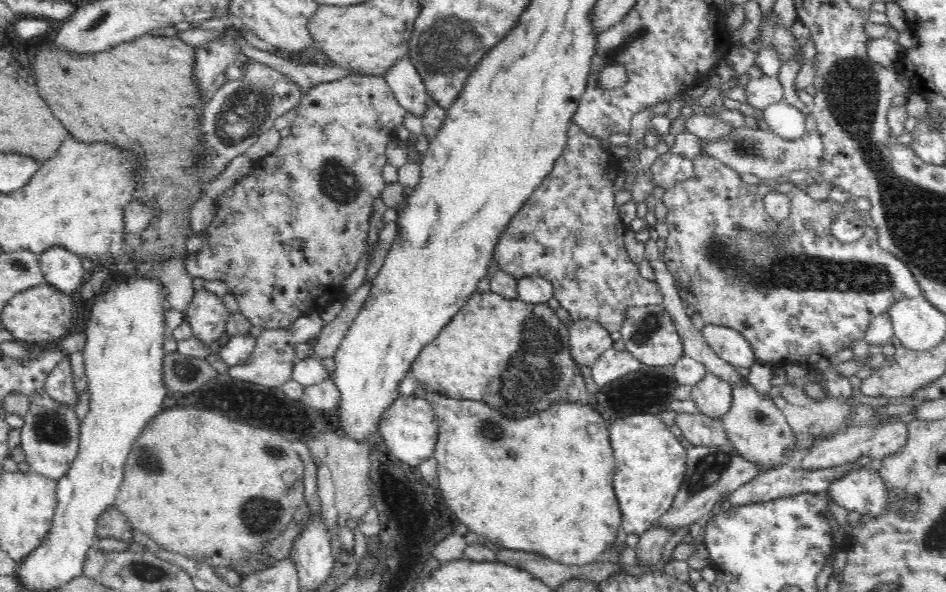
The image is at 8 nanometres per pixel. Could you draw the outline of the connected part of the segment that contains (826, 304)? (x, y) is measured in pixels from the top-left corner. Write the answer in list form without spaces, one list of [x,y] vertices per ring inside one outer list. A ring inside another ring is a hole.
[[[705,150],[700,151],[699,155],[693,158],[693,173],[690,179],[677,182],[673,188],[666,190],[663,196],[663,202],[667,207],[665,222],[669,228],[668,238],[665,240],[666,248],[663,250],[663,258],[665,259],[666,266],[676,279],[676,286],[678,287],[682,301],[686,306],[692,306],[695,312],[700,314],[705,325],[726,326],[740,332],[750,342],[756,358],[764,364],[772,364],[774,367],[784,367],[786,364],[798,364],[812,369],[819,360],[822,360],[822,357],[828,358],[834,353],[848,348],[852,340],[866,338],[866,328],[876,318],[888,312],[892,304],[899,302],[902,298],[917,298],[924,295],[922,285],[918,283],[918,279],[914,277],[914,273],[910,271],[906,263],[879,246],[877,226],[873,220],[870,220],[870,214],[865,213],[868,225],[866,230],[864,230],[864,238],[858,240],[858,242],[854,242],[852,245],[842,244],[832,236],[830,225],[839,212],[848,209],[856,210],[853,204],[849,202],[840,204],[830,198],[814,200],[805,191],[787,182],[776,185],[745,183],[735,170],[718,162]],[[769,192],[785,194],[790,199],[791,212],[781,222],[776,222],[774,218],[768,215],[764,208],[764,196]],[[772,236],[781,236],[781,238],[785,239],[779,245],[774,246],[774,241],[770,239]]]

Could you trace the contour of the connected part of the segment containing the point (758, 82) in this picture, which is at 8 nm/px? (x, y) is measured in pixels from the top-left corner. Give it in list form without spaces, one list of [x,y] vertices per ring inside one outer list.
[[[765,73],[759,79],[751,79],[745,86],[747,103],[763,111],[770,104],[783,102],[785,90],[779,75],[767,76]]]

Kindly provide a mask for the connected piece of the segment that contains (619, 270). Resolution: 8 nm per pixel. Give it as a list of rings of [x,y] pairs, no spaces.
[[[572,122],[560,158],[556,159],[550,174],[518,210],[498,240],[493,257],[498,269],[516,279],[526,275],[540,275],[551,282],[553,298],[570,314],[568,326],[572,327],[575,322],[581,321],[598,322],[609,334],[622,328],[624,314],[630,306],[662,304],[658,285],[639,275],[638,267],[630,260],[624,247],[624,234],[628,227],[619,217],[618,208],[614,204],[613,184],[622,171],[618,160],[602,147],[600,139],[588,136]]]

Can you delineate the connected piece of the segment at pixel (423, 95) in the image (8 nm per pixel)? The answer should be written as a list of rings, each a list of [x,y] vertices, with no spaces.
[[[408,53],[402,55],[402,58],[386,71],[385,79],[404,109],[420,117],[424,114],[427,107],[427,90]]]

